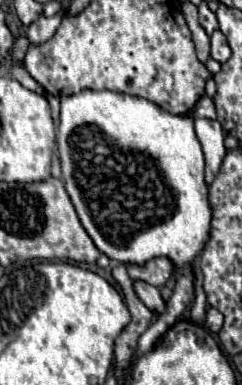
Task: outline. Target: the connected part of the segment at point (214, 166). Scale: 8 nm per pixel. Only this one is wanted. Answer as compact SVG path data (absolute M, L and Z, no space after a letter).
M194 120L194 128L196 128L196 136L198 136L198 142L202 144L202 152L206 160L204 178L206 178L206 184L210 186L226 156L224 130L218 120Z

